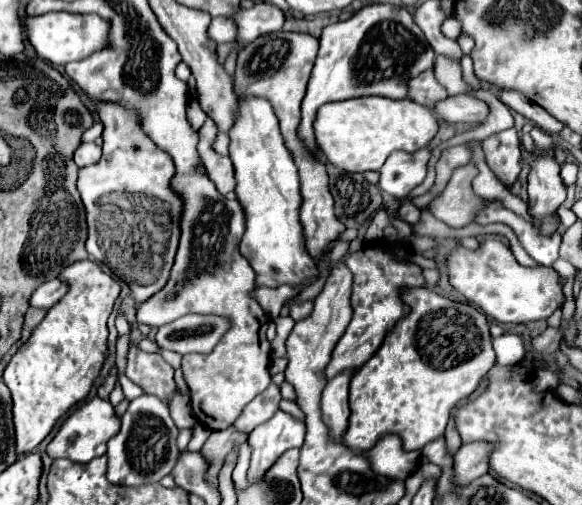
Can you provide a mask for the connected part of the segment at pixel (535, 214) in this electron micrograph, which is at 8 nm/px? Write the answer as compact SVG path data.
M536 154L528 176L528 212L542 236L558 230L556 210L566 200L566 186L560 178L560 166L546 154Z

